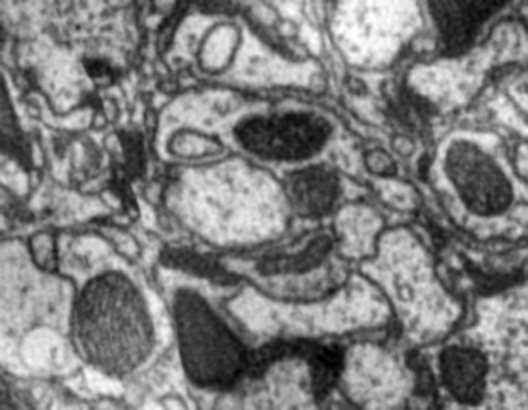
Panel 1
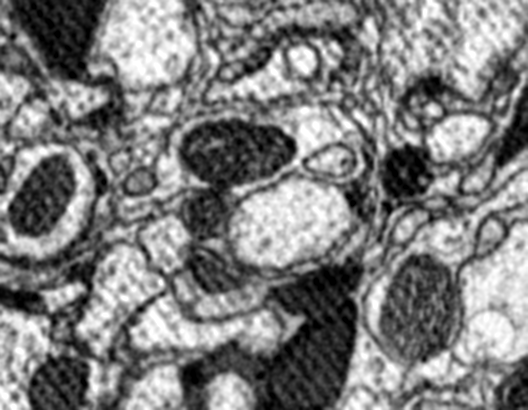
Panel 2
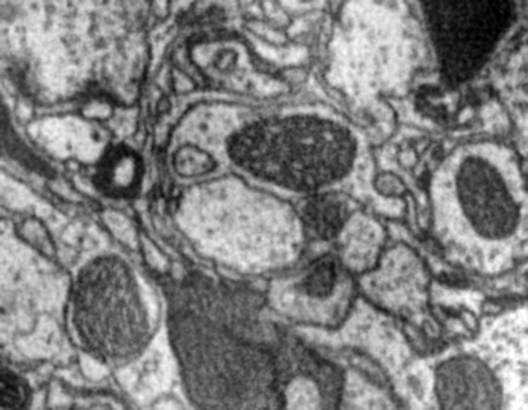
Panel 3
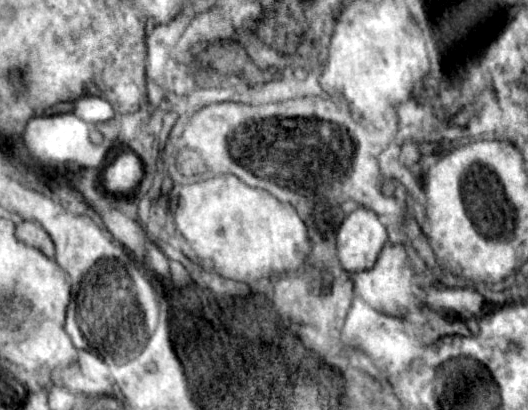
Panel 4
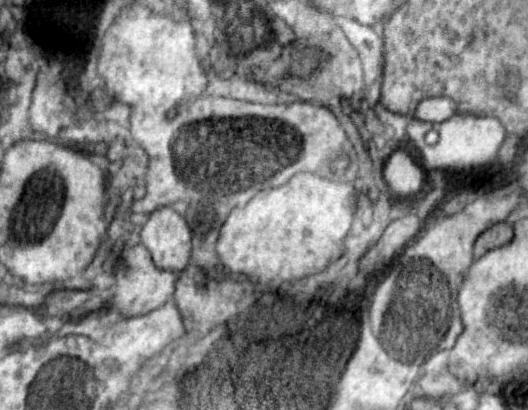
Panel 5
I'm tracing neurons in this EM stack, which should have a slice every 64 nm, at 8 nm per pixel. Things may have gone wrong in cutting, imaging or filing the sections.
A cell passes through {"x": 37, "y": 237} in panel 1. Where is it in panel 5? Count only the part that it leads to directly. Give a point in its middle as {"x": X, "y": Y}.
{"x": 501, "y": 235}

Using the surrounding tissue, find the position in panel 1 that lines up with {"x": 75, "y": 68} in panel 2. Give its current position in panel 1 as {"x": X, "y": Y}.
{"x": 447, "y": 52}

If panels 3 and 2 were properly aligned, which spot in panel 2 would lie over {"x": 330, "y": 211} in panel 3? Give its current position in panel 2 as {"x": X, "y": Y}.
{"x": 197, "y": 211}

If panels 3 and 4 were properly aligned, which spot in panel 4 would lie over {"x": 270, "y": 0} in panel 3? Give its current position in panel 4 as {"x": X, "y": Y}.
{"x": 270, "y": 0}

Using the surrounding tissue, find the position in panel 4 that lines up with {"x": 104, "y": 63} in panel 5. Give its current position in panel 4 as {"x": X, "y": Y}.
{"x": 423, "y": 63}

